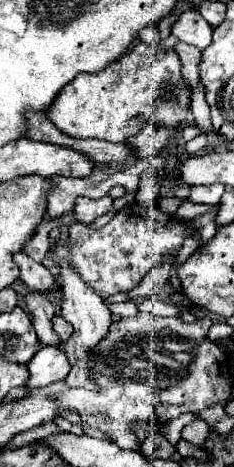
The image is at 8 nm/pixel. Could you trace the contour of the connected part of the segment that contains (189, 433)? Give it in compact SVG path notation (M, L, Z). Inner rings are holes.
M197 419L197 421L189 423L187 427L183 427L181 437L183 437L185 441L189 441L189 443L193 443L193 445L197 445L197 447L199 447L199 445L203 445L203 443L205 443L207 433L209 433L209 425L207 425L205 421Z

